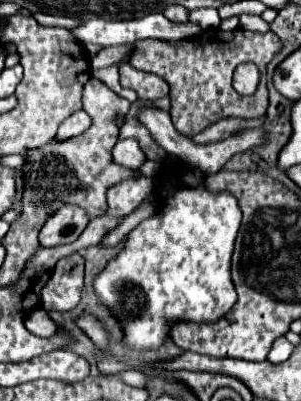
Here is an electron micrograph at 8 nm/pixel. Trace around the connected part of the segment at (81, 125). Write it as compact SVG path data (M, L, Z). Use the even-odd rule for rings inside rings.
M75 112L73 116L69 116L61 126L59 132L55 136L55 140L71 140L79 134L83 134L87 128L91 126L91 118L87 116L87 112Z

